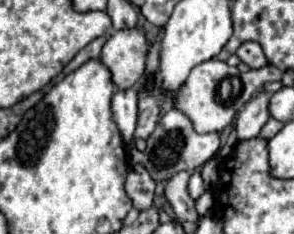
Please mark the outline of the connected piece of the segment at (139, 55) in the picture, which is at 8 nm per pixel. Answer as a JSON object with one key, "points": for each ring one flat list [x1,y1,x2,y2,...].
{"points":[[115,30,101,48,101,64,111,72,111,80,119,90,137,84,145,72,149,42,141,30]]}

